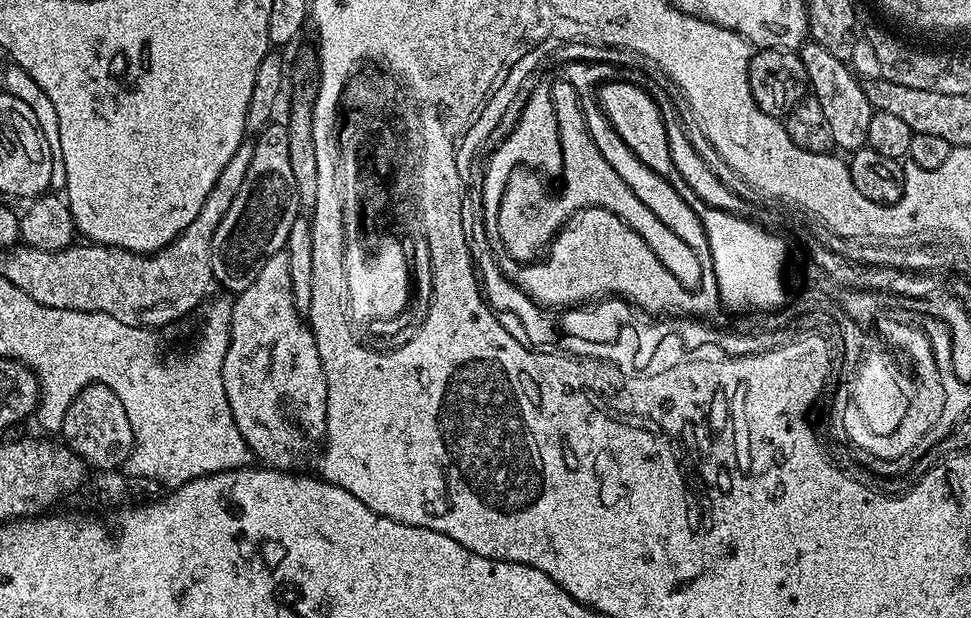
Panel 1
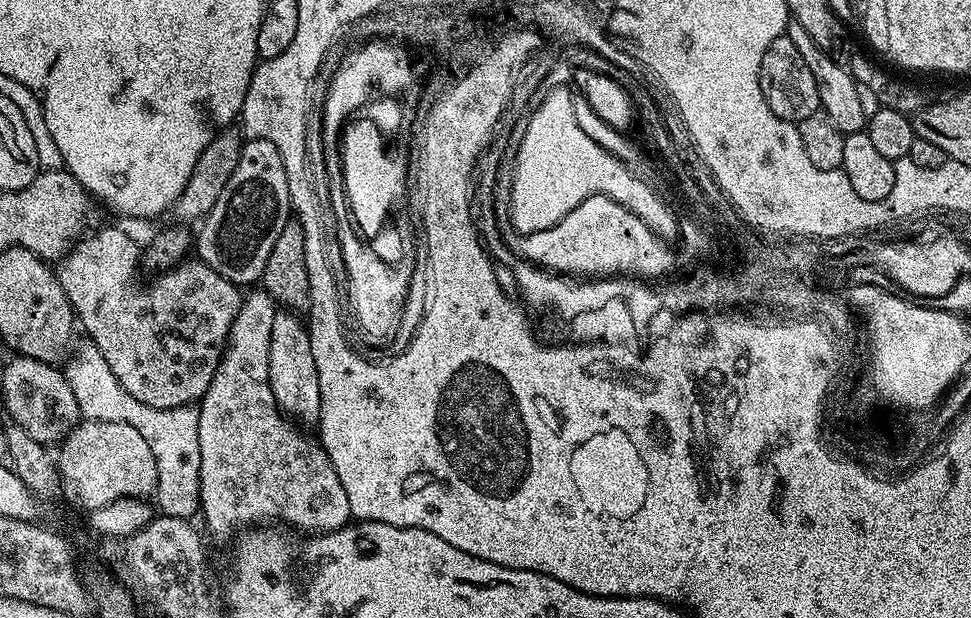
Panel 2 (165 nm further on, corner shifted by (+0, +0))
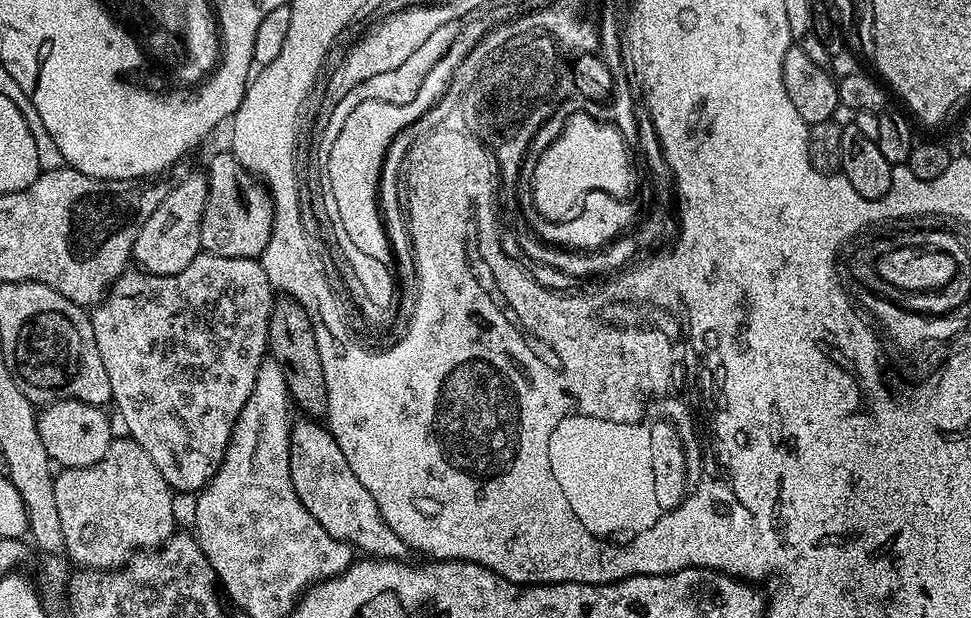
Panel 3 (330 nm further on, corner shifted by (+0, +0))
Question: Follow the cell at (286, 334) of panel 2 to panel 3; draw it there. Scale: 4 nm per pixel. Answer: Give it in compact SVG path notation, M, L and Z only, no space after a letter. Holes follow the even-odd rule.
M300 418L292 425L290 434L290 482L294 482L294 494L314 514L314 522L334 538L352 545L357 553L378 560L404 560L409 555L407 544L386 526L380 517L370 490L358 482L346 454L338 446L323 423L312 418Z

